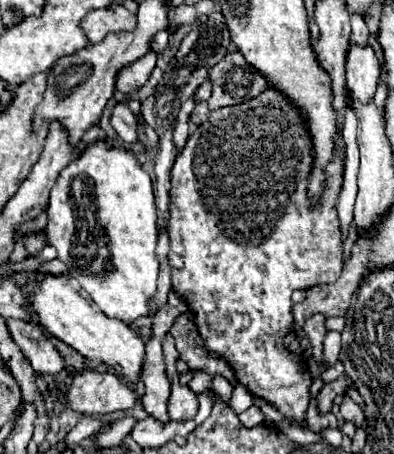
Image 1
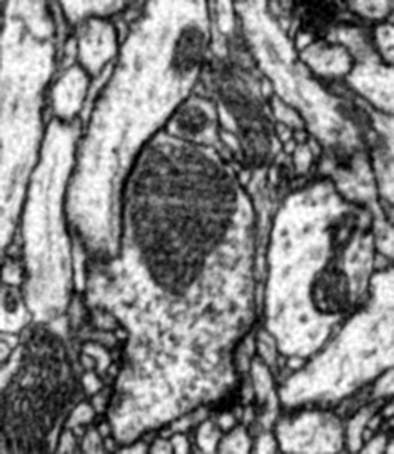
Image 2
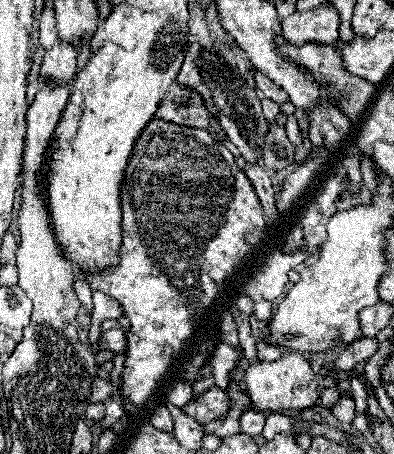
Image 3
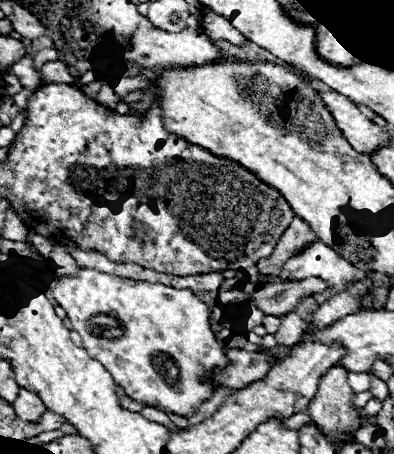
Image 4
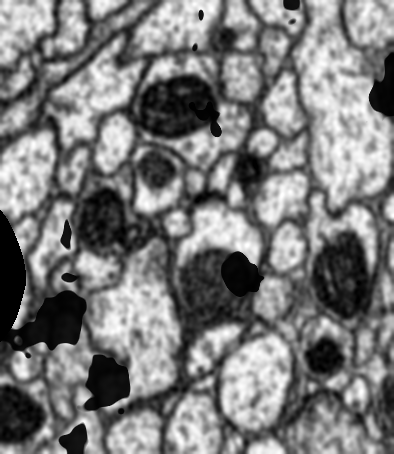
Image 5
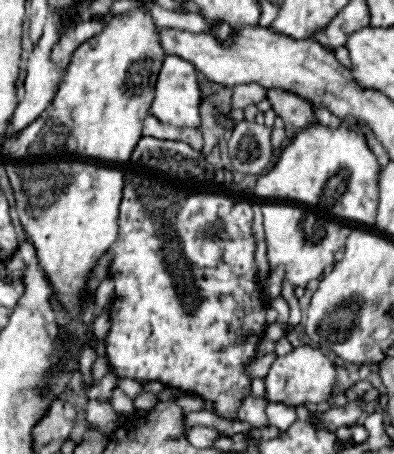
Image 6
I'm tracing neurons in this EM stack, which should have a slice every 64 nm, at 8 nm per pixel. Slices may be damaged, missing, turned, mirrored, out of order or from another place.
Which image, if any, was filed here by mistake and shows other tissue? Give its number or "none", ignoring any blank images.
5

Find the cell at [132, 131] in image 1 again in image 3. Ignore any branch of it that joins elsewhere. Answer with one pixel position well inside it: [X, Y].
[296, 136]

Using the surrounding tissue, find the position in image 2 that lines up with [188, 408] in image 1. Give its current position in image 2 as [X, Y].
[227, 446]

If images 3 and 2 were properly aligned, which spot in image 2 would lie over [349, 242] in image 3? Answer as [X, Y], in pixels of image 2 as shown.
[385, 296]

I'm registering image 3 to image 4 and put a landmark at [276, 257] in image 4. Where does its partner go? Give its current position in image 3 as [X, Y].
[204, 124]

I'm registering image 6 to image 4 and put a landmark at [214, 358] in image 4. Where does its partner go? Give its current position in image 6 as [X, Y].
[302, 152]

